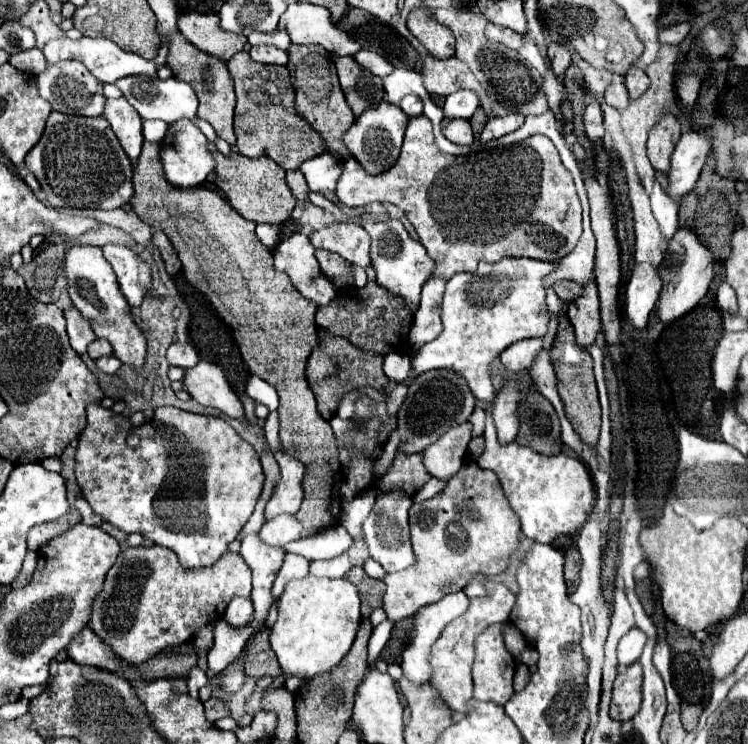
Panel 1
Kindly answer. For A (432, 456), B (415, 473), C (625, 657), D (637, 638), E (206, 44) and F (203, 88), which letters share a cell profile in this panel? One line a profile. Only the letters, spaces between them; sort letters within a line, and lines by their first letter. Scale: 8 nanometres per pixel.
A
B
C D
E
F

